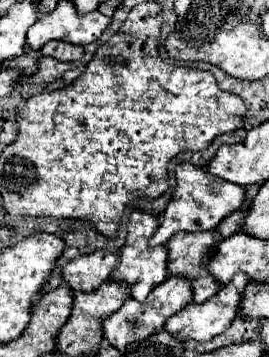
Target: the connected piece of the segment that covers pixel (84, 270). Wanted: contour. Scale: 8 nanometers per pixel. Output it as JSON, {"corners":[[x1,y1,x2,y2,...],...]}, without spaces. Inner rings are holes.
{"corners":[[99,250,89,256,69,260,63,266,61,276,73,292,93,292,109,280,109,272,115,268,115,264,119,264,117,254]]}

